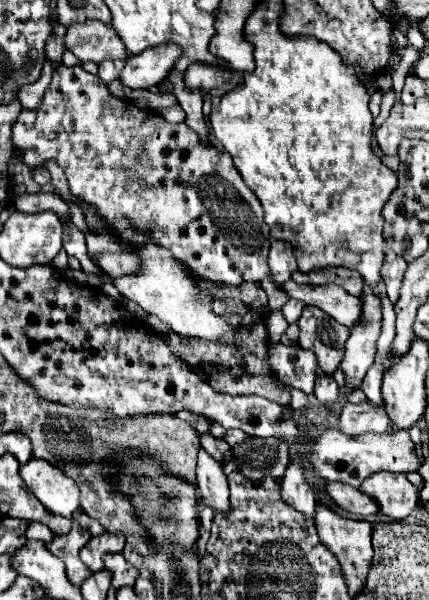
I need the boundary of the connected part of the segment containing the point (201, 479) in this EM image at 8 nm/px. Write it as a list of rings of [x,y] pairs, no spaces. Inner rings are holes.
[[[204,450],[198,454],[196,484],[198,484],[204,506],[208,506],[220,514],[230,512],[228,480],[222,472],[222,464],[218,464],[214,458],[210,458]]]

